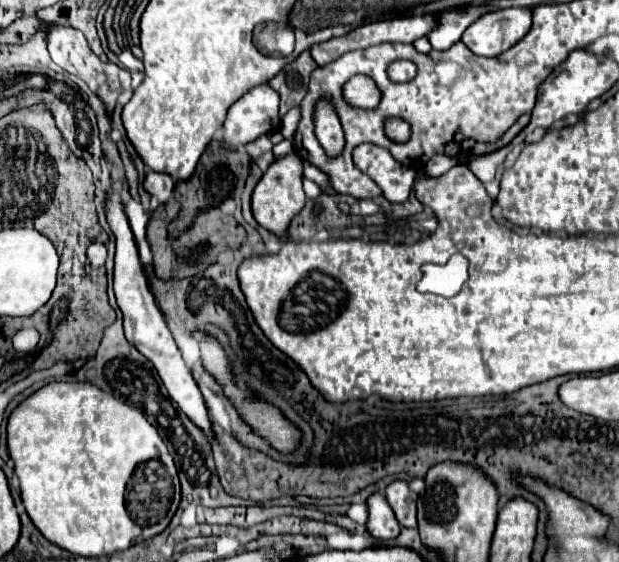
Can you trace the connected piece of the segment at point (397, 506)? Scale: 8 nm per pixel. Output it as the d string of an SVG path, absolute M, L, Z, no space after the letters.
M394 480L386 486L386 500L392 506L400 526L416 528L416 500L418 496L410 490L406 480Z

